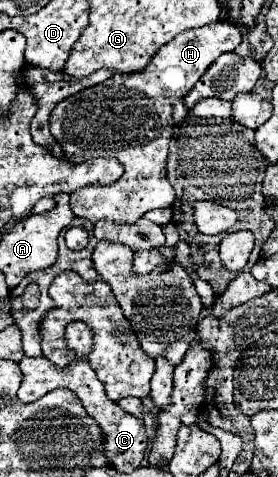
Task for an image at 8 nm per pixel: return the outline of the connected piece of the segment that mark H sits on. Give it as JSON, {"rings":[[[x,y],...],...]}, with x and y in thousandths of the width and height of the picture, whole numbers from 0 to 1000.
{"rings":[[[813,44],[748,48],[712,61],[676,61],[669,69],[633,73],[561,119],[547,124],[547,136],[518,153],[468,153],[468,157],[403,157],[374,174],[302,187],[273,195],[273,203],[245,203],[245,212],[216,212],[180,245],[180,275],[201,287],[201,296],[230,312],[230,329],[245,329],[252,342],[295,342],[309,329],[410,329],[446,346],[446,367],[432,379],[374,390],[309,390],[259,405],[259,442],[273,455],[324,459],[331,468],[360,459],[388,459],[410,468],[489,468],[504,455],[568,434],[619,434],[633,405],[619,388],[604,388],[604,375],[590,371],[590,342],[604,325],[604,287],[619,287],[626,249],[619,249],[619,212],[633,203],[662,203],[698,174],[734,157],[734,149],[813,107],[842,107],[871,90],[871,65],[849,52],[827,52]]]}

